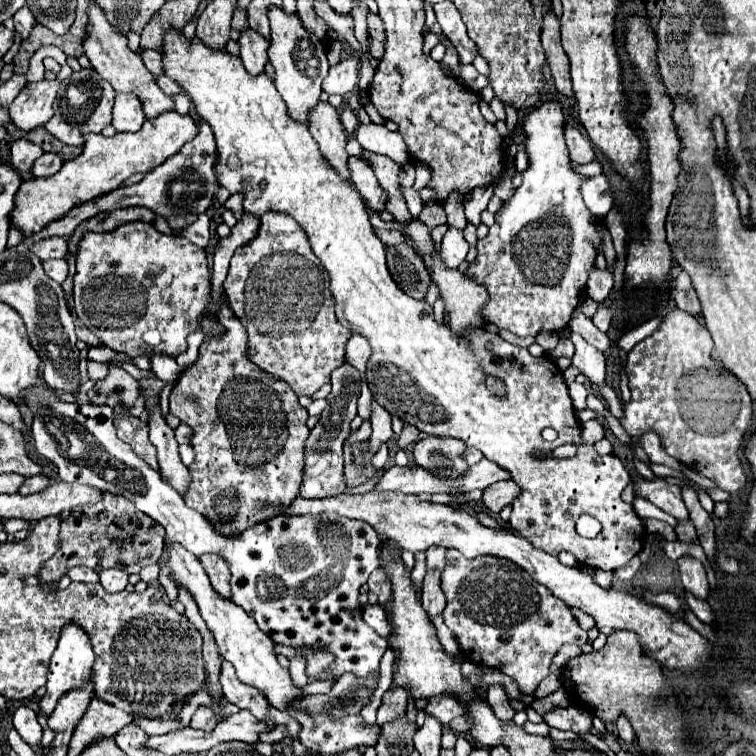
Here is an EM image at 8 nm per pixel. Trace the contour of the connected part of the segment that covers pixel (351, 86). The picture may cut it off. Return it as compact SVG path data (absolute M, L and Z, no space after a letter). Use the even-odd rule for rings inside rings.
M348 57L336 67L330 67L328 77L322 83L322 89L328 95L348 95L358 87L358 59Z

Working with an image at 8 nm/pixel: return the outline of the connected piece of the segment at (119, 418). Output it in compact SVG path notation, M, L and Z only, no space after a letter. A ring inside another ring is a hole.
M120 413L120 415L114 415L114 425L118 429L118 437L128 445L132 445L134 453L158 471L156 447L152 447L148 439L148 423L142 423L138 417L132 417L128 413Z

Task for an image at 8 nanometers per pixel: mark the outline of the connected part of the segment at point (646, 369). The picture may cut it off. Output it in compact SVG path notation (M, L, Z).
M680 309L666 313L660 327L628 353L630 401L620 423L634 439L648 431L658 433L670 457L712 479L720 489L736 493L746 485L736 453L750 425L752 397L740 379L722 369L722 363L712 359L712 339L698 317Z

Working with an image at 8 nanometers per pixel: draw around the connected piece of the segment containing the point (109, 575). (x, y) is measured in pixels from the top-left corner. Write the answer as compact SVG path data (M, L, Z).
M118 567L104 569L104 589L108 593L124 591L126 585L128 585L128 573L124 569L118 569Z

